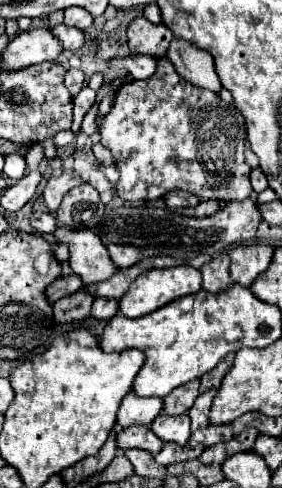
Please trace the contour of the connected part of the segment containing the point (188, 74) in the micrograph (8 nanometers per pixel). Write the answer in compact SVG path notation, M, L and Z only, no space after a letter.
M173 39L167 51L167 59L175 65L177 73L189 79L191 83L209 89L213 93L221 91L223 85L215 73L213 57L209 55L209 51L193 47L193 43L185 39Z

